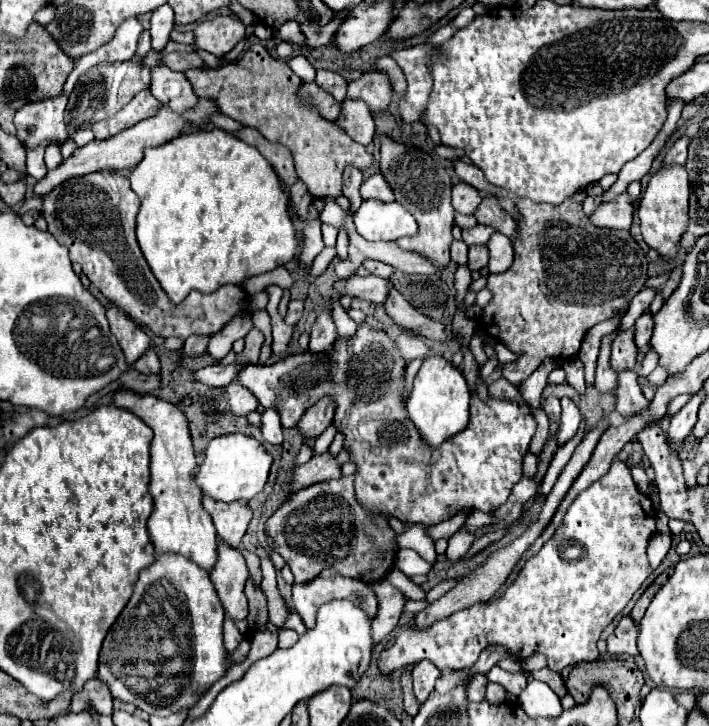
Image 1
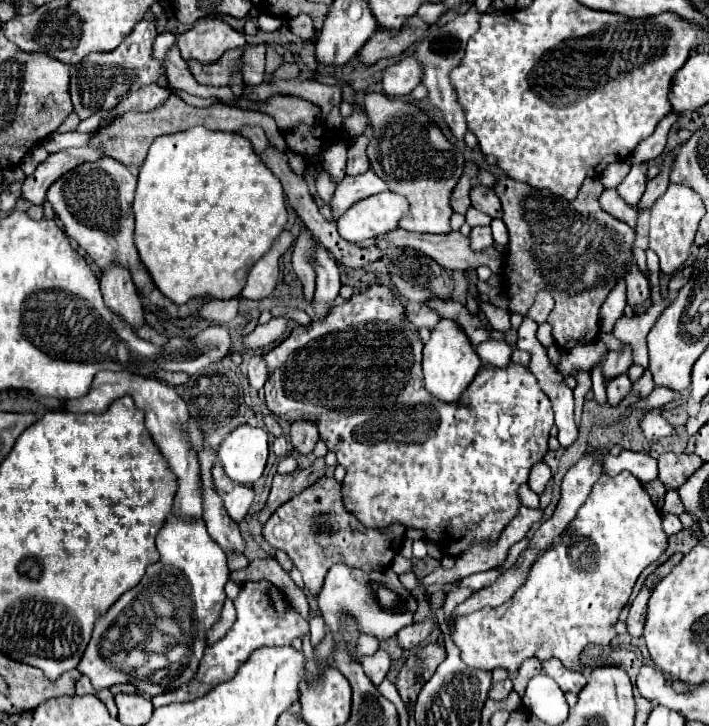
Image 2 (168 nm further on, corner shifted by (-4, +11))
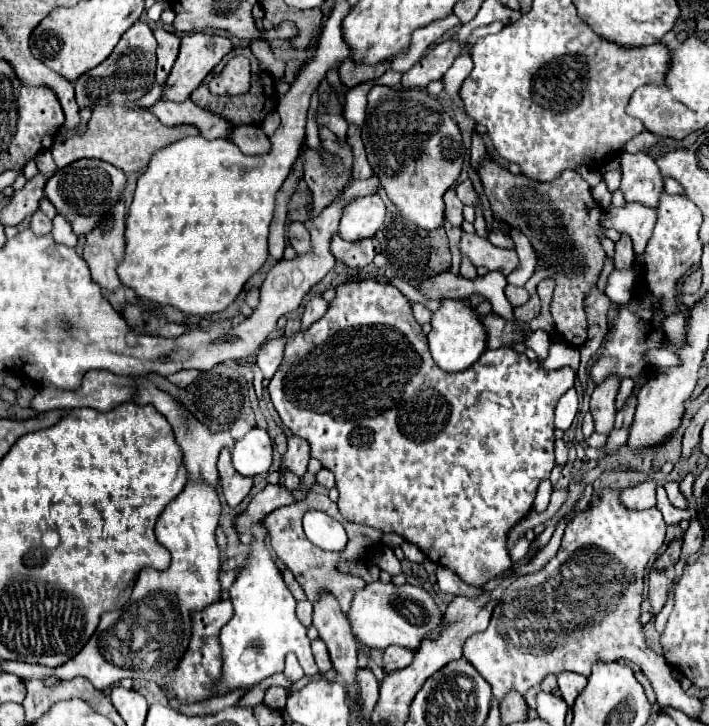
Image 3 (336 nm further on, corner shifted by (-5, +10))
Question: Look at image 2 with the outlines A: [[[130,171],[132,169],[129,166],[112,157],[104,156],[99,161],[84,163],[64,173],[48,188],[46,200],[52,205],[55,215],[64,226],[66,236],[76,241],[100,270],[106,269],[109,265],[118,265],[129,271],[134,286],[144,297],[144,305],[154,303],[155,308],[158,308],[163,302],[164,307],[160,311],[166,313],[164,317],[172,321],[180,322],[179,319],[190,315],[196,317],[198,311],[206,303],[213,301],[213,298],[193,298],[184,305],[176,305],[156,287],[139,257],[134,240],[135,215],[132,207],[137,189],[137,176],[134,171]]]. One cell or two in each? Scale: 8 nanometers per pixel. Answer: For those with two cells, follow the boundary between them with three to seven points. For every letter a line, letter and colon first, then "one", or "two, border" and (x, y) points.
A: one

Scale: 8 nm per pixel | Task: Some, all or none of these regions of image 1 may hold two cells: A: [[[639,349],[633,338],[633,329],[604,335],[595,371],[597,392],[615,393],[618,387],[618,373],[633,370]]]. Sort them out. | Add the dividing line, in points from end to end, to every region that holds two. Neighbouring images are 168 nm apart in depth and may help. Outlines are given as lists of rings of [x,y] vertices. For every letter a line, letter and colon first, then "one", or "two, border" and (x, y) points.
A: two, border (617, 333), (611, 341), (609, 356), (609, 366), (617, 373)

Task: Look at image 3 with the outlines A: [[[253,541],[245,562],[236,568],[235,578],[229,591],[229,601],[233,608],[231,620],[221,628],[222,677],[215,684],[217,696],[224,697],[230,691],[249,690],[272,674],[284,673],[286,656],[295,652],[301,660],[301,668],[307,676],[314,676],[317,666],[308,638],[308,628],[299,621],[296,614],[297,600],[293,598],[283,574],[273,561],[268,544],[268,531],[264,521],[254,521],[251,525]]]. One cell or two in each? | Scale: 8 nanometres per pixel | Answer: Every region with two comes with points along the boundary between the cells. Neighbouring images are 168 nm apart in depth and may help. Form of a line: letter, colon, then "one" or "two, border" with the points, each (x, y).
A: one

